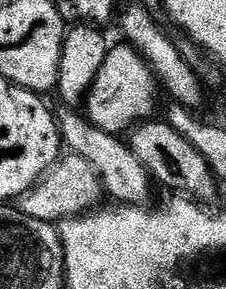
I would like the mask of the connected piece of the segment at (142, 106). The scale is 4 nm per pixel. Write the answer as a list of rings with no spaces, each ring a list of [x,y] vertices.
[[[118,44],[118,48],[110,47],[103,58],[103,66],[99,66],[99,74],[95,74],[93,84],[83,101],[83,112],[92,124],[99,126],[99,130],[125,134],[156,113],[153,111],[157,108],[159,85],[148,62],[128,44]]]

